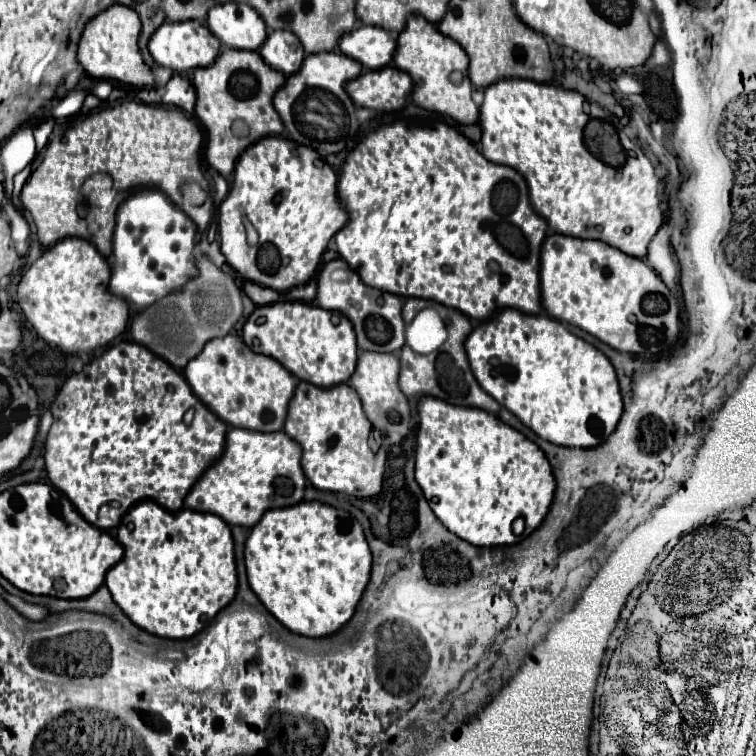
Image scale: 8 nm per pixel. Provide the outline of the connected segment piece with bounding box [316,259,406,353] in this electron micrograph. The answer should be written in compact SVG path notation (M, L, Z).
M342 259L326 263L318 273L316 305L320 305L322 309L342 311L352 321L358 337L358 347L364 351L396 353L406 343L406 323L402 321L402 299L398 295L366 287L362 279L358 279L358 275Z

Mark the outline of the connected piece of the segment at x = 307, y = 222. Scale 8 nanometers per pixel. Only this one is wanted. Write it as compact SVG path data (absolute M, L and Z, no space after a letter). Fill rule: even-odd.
M270 135L250 145L234 167L232 189L220 203L220 245L226 263L234 267L244 279L256 281L276 291L286 291L310 281L312 273L322 261L328 241L344 227L346 221L348 215L336 195L336 173L332 167L326 161L322 165L322 157L314 149L302 147L278 135ZM246 223L258 231L258 247L250 247L246 243Z

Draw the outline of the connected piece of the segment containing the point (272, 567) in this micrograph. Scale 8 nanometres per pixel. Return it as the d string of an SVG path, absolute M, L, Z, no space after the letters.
M302 501L290 507L270 509L262 515L246 539L244 561L252 591L284 627L304 637L326 637L336 633L352 617L370 577L372 555L360 523L348 511L320 501Z

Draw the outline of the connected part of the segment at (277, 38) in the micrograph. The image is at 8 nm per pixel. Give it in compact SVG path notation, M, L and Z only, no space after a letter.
M272 31L258 53L266 59L266 63L270 63L270 67L282 71L284 75L296 73L304 59L300 41L292 31Z

